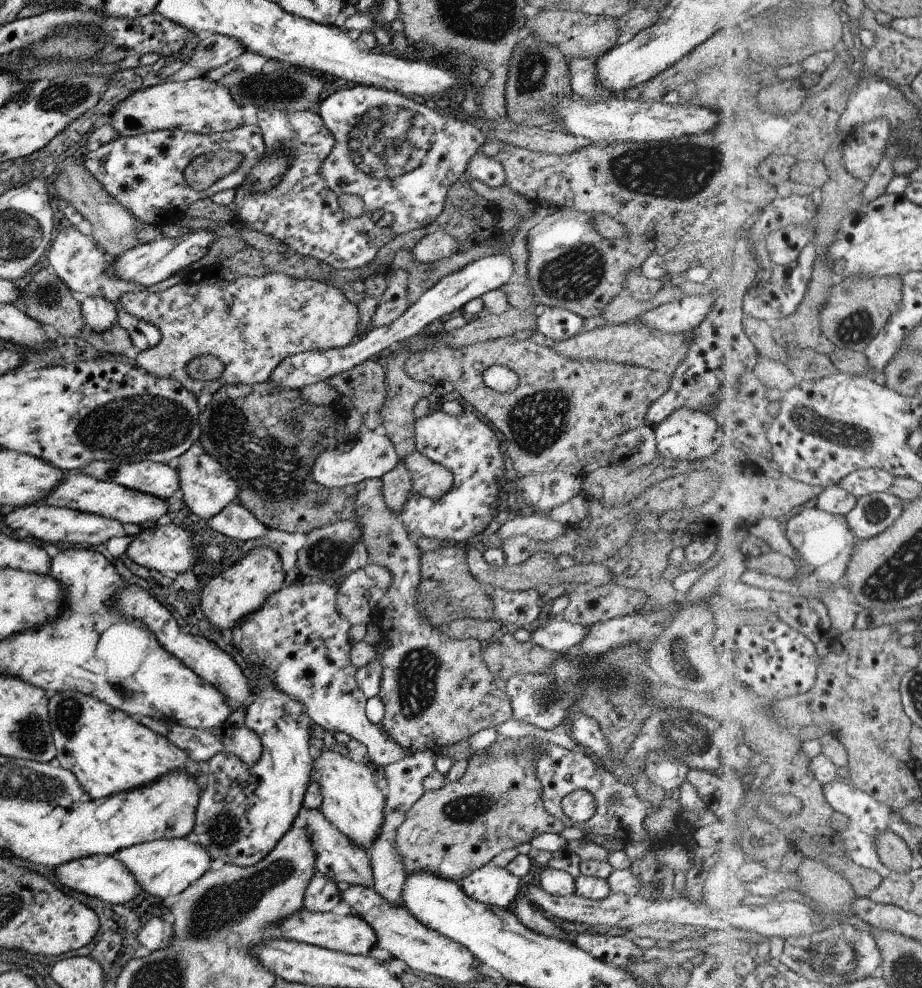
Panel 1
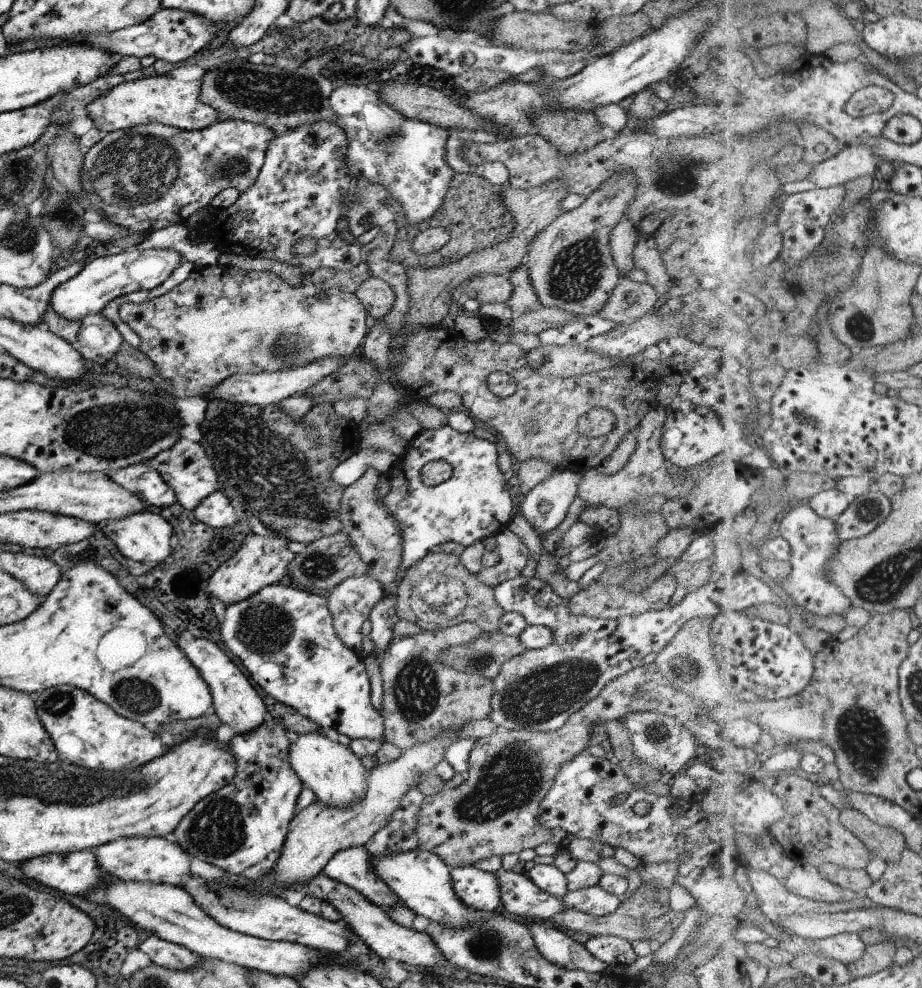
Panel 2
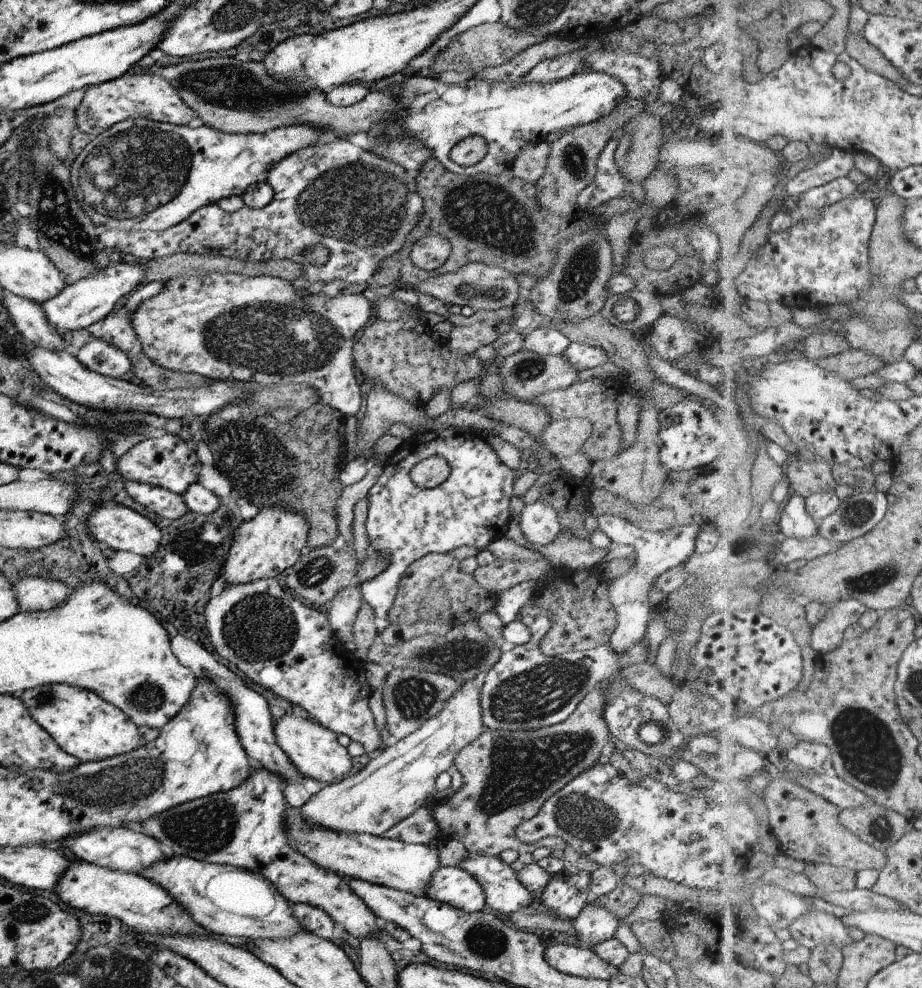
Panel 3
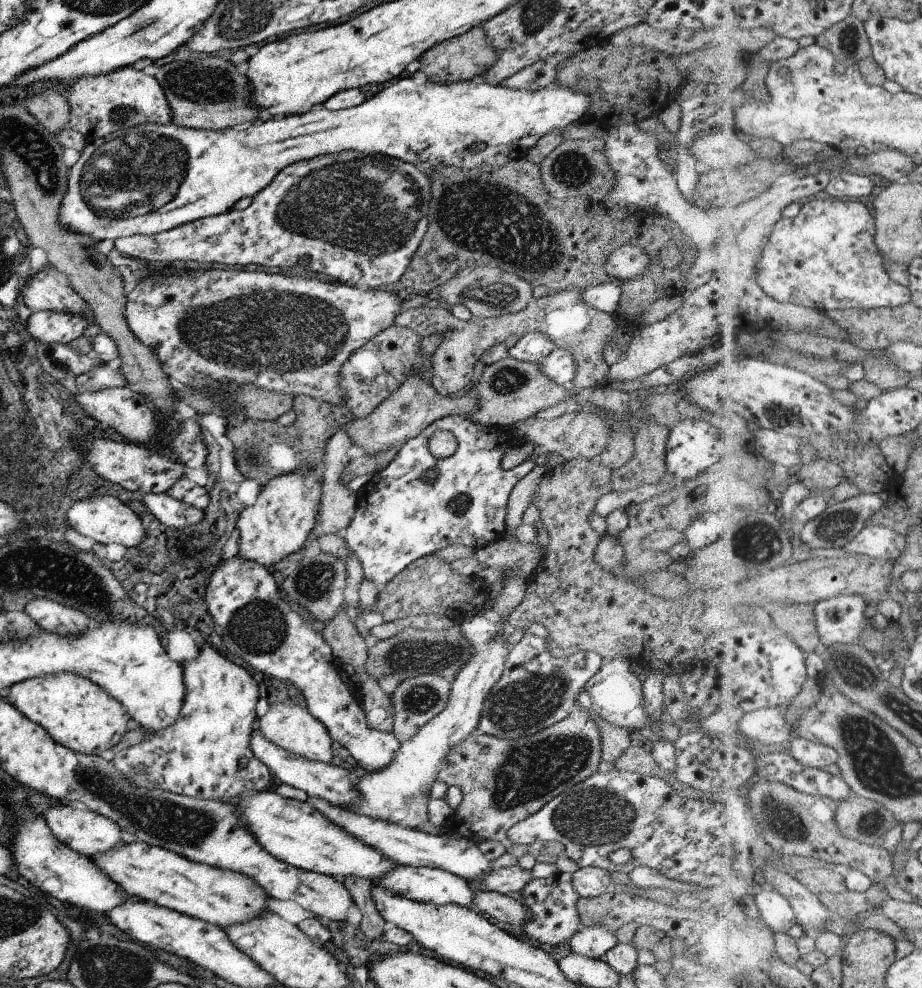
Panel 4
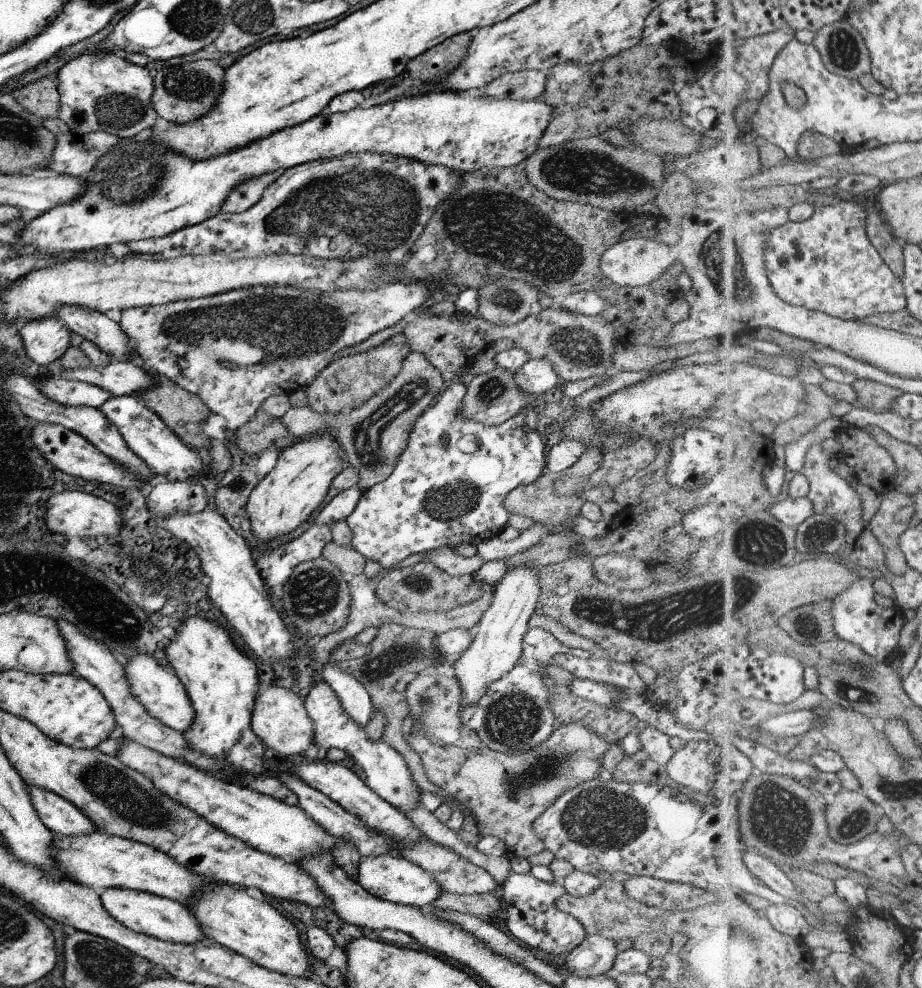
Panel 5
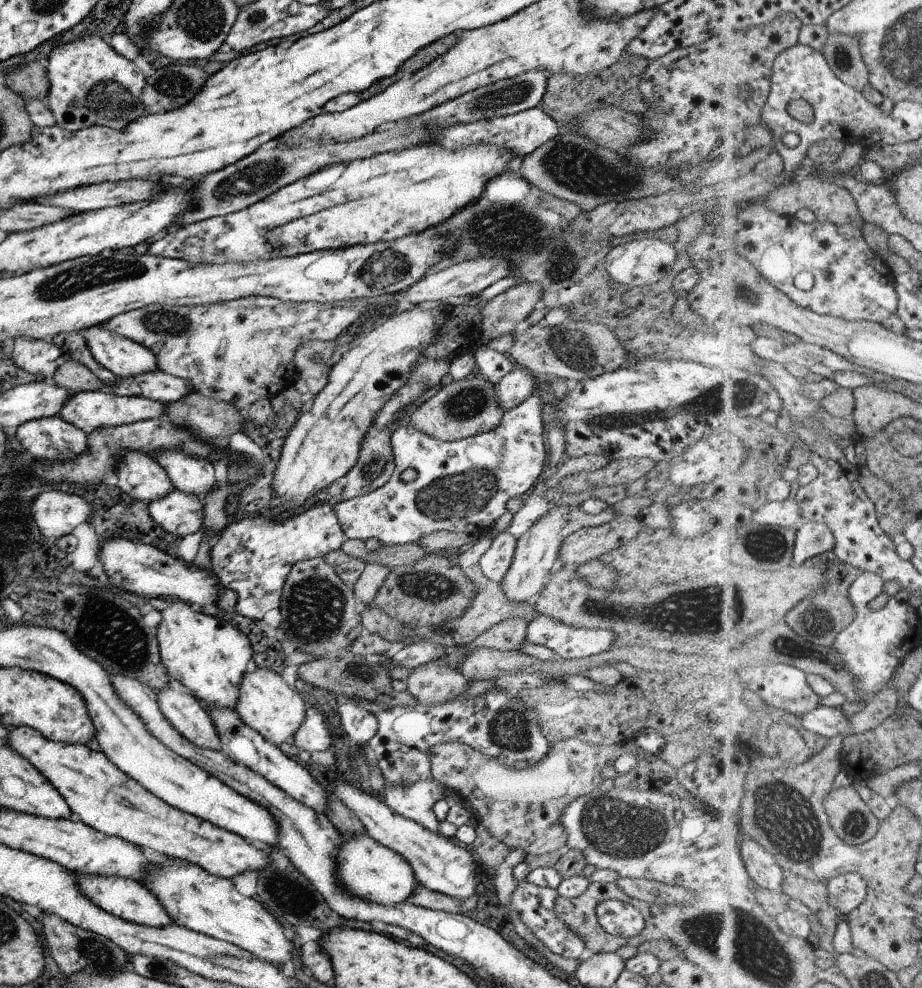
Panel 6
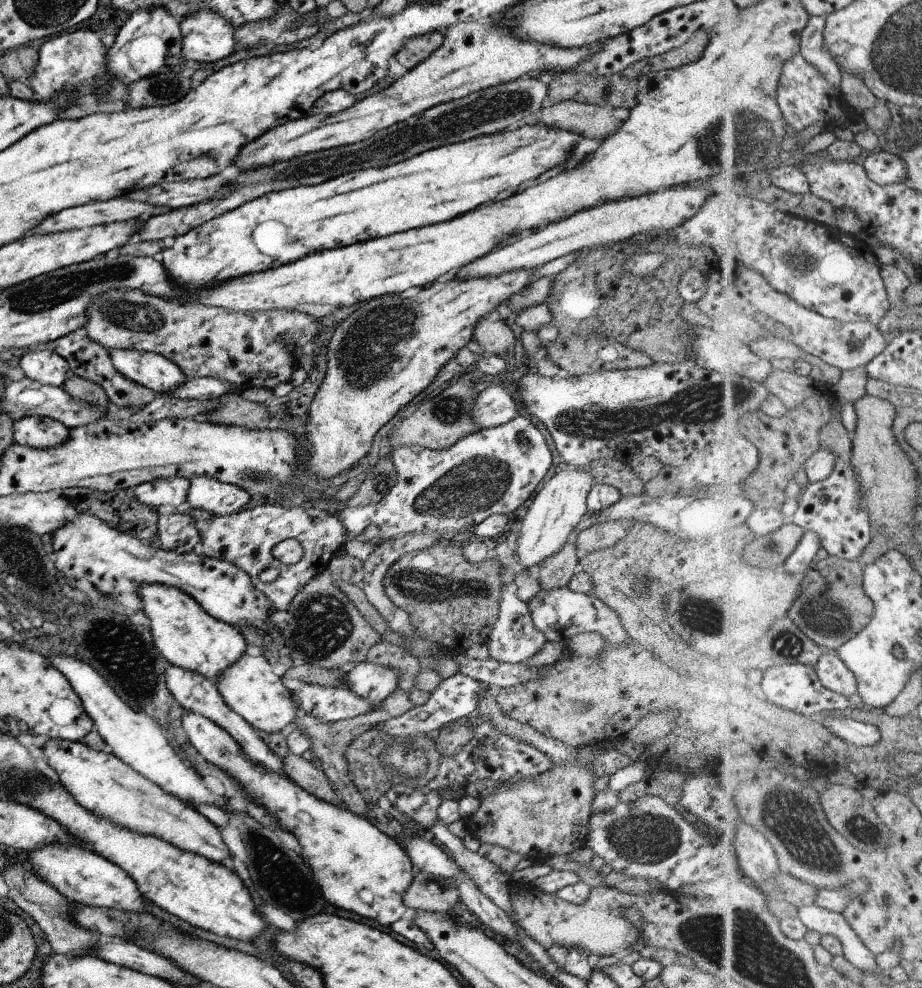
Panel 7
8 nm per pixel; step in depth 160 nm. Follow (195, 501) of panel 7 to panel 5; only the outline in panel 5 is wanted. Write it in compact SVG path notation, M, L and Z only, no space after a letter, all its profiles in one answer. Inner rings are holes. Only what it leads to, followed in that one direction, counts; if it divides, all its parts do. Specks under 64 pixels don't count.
M123 394L123 396L111 396L103 402L98 409L107 418L109 424L113 424L131 449L133 454L158 477L168 482L178 482L192 479L201 470L201 460L194 447L183 444L176 435L167 429L167 426L152 412L146 408L135 395Z

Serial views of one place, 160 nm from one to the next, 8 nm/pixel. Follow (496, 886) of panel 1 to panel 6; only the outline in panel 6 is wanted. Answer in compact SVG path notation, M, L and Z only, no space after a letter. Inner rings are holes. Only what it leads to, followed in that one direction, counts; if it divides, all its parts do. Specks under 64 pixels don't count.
M365 833L357 834L346 841L341 839L335 862L337 862L335 874L341 886L352 896L369 900L373 904L389 905L407 902L413 888L418 885L409 864L401 856L377 844Z

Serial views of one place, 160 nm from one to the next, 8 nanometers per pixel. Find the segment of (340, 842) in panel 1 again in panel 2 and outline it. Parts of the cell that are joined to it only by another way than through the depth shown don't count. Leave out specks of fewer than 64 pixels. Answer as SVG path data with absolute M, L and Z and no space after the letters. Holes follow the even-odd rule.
M364 845L349 847L335 853L321 873L359 891L368 901L381 909L390 909L400 898L374 873Z

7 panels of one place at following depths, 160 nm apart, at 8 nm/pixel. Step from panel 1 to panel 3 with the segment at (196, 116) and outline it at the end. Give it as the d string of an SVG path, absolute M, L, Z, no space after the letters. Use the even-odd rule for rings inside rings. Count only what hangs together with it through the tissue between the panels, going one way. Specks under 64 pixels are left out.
M133 72L131 75L123 73L116 79L84 89L79 107L74 110L74 124L82 133L94 138L109 127L118 127L121 121L127 119L185 125L195 116L166 80L151 72Z

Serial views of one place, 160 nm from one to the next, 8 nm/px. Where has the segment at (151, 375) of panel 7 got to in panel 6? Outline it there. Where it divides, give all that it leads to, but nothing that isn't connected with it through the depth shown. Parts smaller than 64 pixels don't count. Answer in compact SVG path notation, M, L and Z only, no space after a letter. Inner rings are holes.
M103 325L91 328L85 336L85 344L91 356L116 377L134 377L159 371L155 355L148 348L109 332Z

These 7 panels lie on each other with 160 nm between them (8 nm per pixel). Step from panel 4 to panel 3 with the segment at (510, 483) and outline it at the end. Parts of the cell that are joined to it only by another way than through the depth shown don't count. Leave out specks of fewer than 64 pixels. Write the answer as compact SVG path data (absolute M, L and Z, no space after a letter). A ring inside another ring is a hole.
M449 429L442 430L439 434L433 434L433 431L417 431L409 438L402 440L390 458L384 460L381 474L364 496L367 501L364 526L369 542L368 550L386 555L385 570L360 584L362 600L367 601L377 618L386 618L387 611L392 607L391 603L395 598L399 579L414 560L427 553L449 553L459 546L471 546L471 548L480 551L485 549L491 541L503 537L507 530L510 520L509 500L512 496L515 470L507 468L498 459L490 444L481 437L477 438L476 433L472 431L467 433L467 430L454 430L451 436L449 434L451 434ZM431 454L443 456L447 463L456 463L448 464L450 473L439 486L419 488L410 481L408 472L411 472L411 467L414 464L430 457Z

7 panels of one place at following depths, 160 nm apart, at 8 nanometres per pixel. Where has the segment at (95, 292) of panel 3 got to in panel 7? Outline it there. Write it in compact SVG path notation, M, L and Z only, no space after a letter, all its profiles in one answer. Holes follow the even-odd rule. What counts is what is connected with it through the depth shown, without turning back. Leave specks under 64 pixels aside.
M49 348L28 351L20 356L18 362L25 377L39 384L62 387L69 376L67 362Z

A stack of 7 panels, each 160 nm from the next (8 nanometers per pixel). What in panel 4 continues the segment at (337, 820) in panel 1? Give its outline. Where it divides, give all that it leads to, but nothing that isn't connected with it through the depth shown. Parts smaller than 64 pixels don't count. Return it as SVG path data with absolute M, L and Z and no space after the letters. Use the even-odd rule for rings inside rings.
M289 701L283 702L283 704L279 704L279 702L271 704L261 718L256 718L255 728L261 732L261 736L265 736L265 740L269 740L271 744L275 744L275 747L281 748L291 755L324 764L333 761L334 753L330 749L333 742L331 736L327 734L323 724L309 715L306 708L299 708Z

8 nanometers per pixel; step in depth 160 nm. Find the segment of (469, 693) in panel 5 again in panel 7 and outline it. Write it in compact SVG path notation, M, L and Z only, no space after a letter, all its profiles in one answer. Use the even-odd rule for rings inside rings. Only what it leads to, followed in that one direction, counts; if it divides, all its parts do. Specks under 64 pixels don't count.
M562 465L556 474L545 482L545 485L533 500L529 500L519 528L515 558L521 565L521 570L534 570L541 564L541 560L555 554L567 540L567 536L574 529L581 517L588 513L585 506L585 496L594 486L593 476L580 467L569 468Z

